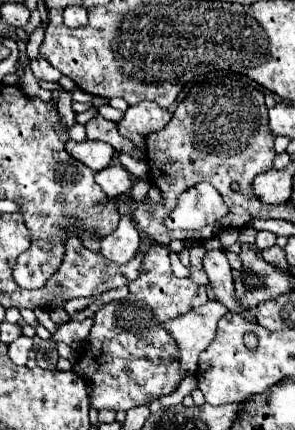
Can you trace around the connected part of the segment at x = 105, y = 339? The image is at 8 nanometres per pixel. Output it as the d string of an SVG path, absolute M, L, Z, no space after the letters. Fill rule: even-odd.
M155 243L143 259L139 279L129 285L129 295L123 301L103 305L95 313L87 347L73 365L73 371L89 383L91 407L97 411L129 411L163 395L171 395L183 381L183 373L179 369L179 349L175 347L175 339L171 339L171 333L163 323L201 307L207 301L205 287L193 283L189 277L179 279L173 275L169 251ZM147 307L153 313L149 327Z

